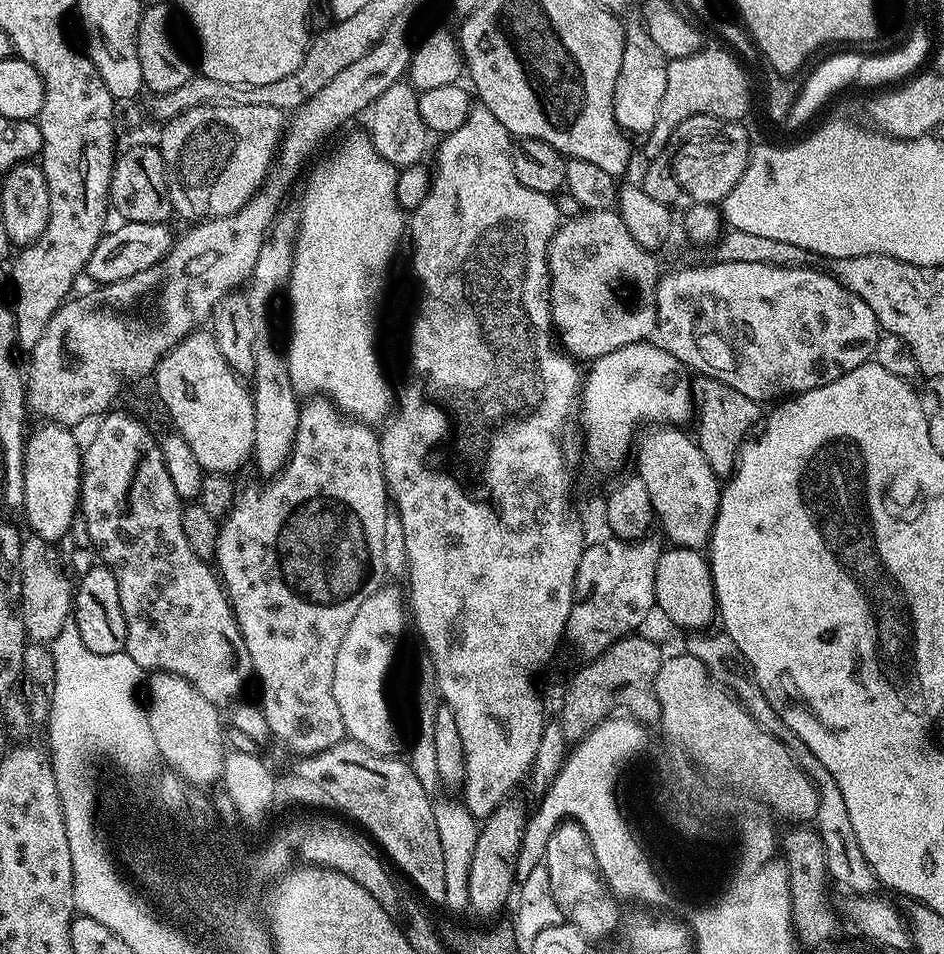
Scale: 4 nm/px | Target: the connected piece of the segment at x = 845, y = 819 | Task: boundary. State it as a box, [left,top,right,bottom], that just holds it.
[686,630,878,896]

